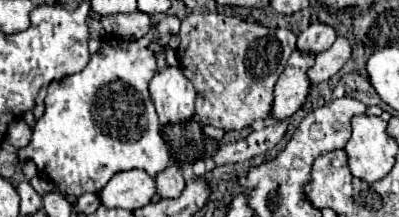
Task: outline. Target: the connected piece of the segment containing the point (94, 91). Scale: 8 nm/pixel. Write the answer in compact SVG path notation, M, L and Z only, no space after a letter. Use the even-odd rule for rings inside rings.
M166 16L142 40L120 42L108 38L82 72L52 82L44 100L46 112L36 122L32 142L18 150L20 162L32 160L40 174L46 174L58 188L76 196L100 190L112 174L124 170L140 168L150 176L164 170L170 162L170 152L148 96L148 82L156 74L156 58L148 42L160 36L160 42L166 44L178 28L180 20Z

